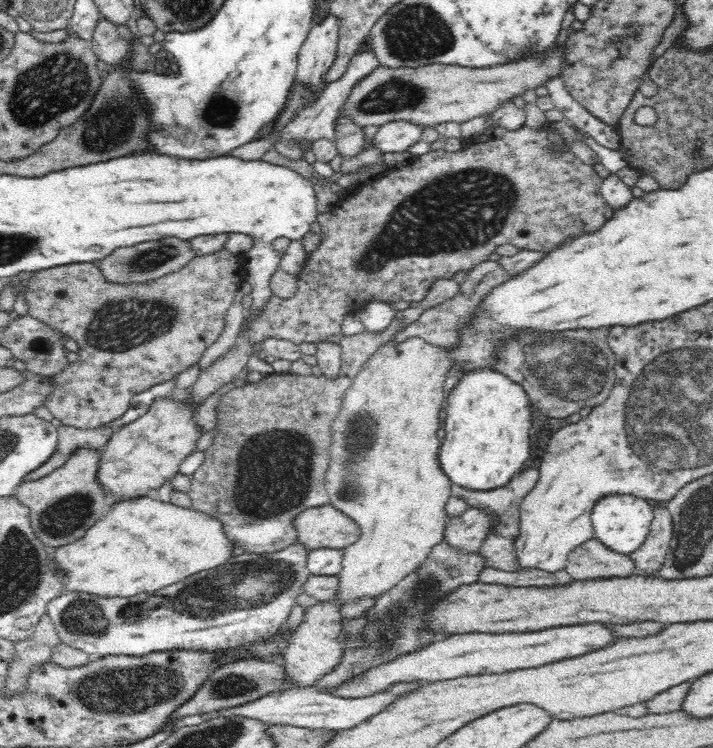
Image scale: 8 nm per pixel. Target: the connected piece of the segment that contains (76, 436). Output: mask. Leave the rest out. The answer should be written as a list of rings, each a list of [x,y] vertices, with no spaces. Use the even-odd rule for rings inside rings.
[[[61,424],[58,426],[58,446],[56,452],[52,454],[51,458],[47,460],[46,463],[43,464],[42,467],[36,468],[35,471],[30,472],[28,476],[24,477],[24,481],[31,481],[31,480],[38,480],[43,476],[48,476],[51,472],[54,472],[57,468],[60,468],[63,464],[66,464],[68,459],[71,459],[71,456],[78,450],[78,449],[92,449],[92,451],[100,451],[102,452],[105,444],[110,440],[111,434],[116,432],[118,428],[123,427],[126,424],[122,424],[122,426],[108,426],[104,425],[102,427],[93,428],[93,429],[79,429],[70,425]]]

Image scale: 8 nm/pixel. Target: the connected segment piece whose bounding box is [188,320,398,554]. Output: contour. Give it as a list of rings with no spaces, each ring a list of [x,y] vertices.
[[[392,321],[388,328],[381,333],[372,334],[368,331],[360,332],[356,335],[345,336],[340,342],[341,345],[341,366],[338,370],[336,376],[326,376],[325,374],[320,375],[296,375],[292,373],[280,373],[266,375],[260,381],[256,383],[247,383],[244,387],[236,387],[230,385],[228,390],[220,395],[220,400],[216,406],[216,428],[214,433],[209,438],[212,441],[212,445],[204,451],[204,461],[200,464],[199,469],[191,476],[192,482],[190,489],[188,491],[192,502],[192,509],[198,510],[200,512],[208,513],[212,517],[220,520],[220,523],[226,528],[226,535],[228,539],[235,544],[236,547],[244,548],[248,553],[254,554],[268,554],[275,553],[284,550],[287,546],[298,541],[296,525],[294,525],[294,520],[300,516],[304,510],[310,508],[316,508],[324,505],[330,505],[330,498],[325,487],[325,474],[328,470],[328,444],[330,444],[330,426],[334,422],[334,418],[339,413],[341,404],[343,403],[344,393],[354,380],[354,377],[360,372],[360,369],[364,366],[364,363],[370,356],[372,352],[384,344],[386,340],[390,340],[397,333],[398,321]]]

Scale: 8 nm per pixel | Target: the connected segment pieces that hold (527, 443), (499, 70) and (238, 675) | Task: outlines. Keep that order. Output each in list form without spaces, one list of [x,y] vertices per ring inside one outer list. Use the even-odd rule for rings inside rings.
[[[492,367],[468,370],[445,398],[446,419],[442,424],[439,461],[454,485],[475,491],[503,487],[523,469],[530,458],[533,409],[525,388]]]
[[[568,39],[563,46],[549,47],[544,53],[529,50],[520,58],[494,67],[470,68],[457,65],[430,65],[409,68],[376,67],[354,86],[343,105],[343,112],[360,126],[380,126],[406,120],[434,127],[442,122],[462,124],[479,116],[492,114],[504,103],[527,91],[547,88],[550,80],[561,78],[568,54]]]
[[[249,658],[226,663],[211,674],[211,677],[190,700],[187,700],[173,712],[173,715],[167,720],[168,723],[163,726],[163,730],[168,730],[166,726],[170,726],[171,720],[182,718],[182,716],[204,715],[212,711],[229,709],[276,693],[286,684],[286,680],[287,670],[281,661],[261,661],[258,658]]]

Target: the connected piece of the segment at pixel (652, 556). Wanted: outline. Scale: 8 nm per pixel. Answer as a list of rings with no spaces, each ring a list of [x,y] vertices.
[[[656,508],[646,542],[629,554],[636,563],[638,573],[654,576],[665,562],[673,536],[674,520],[670,512],[666,508]]]

